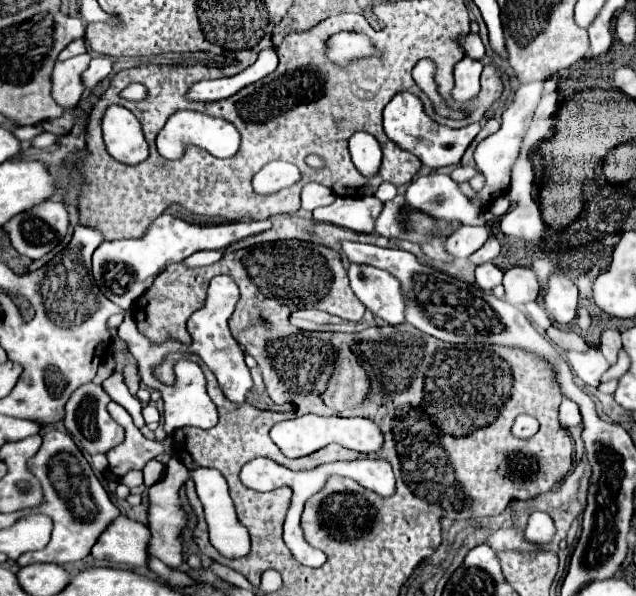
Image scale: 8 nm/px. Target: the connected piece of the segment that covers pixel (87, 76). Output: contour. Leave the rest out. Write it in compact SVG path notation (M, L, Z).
M95 57L95 59L91 59L89 69L83 73L85 87L95 87L99 81L109 77L111 71L113 71L113 59L109 59L109 57Z

